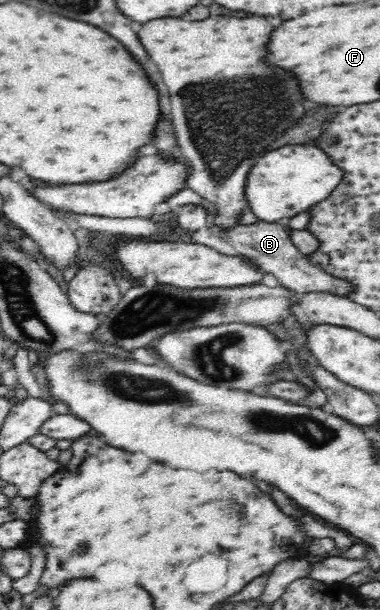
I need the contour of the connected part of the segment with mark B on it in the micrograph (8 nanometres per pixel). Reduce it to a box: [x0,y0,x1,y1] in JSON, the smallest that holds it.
[208,211,356,298]

